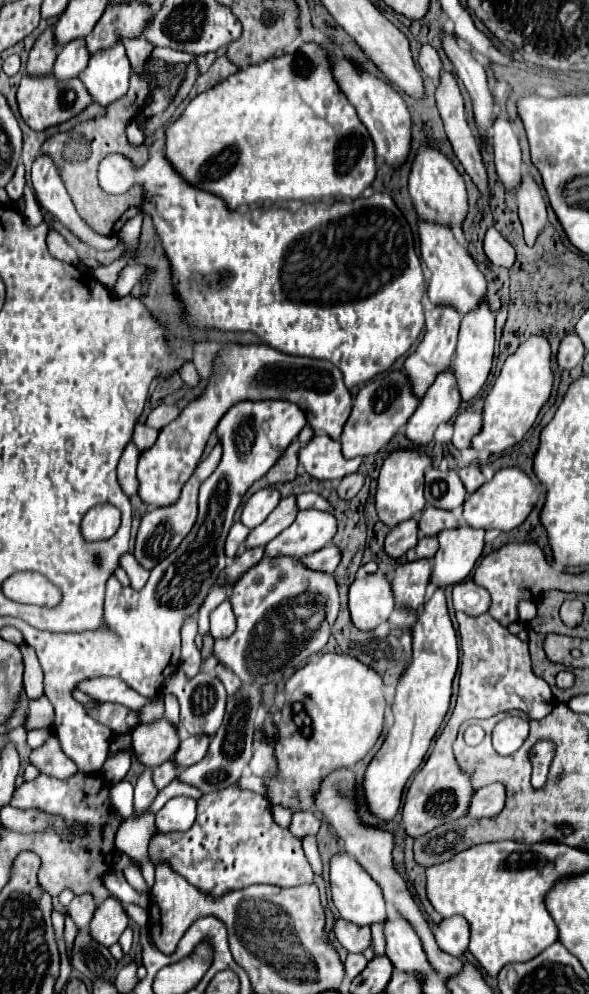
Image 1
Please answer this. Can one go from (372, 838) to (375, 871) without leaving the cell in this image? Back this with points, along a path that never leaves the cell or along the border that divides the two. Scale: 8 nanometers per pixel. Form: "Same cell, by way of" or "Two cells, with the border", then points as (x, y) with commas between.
Same cell, by way of (378, 855)

